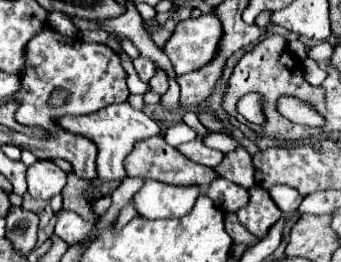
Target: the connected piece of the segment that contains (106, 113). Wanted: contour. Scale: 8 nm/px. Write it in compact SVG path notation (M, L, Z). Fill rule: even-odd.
M128 102L114 104L110 108L104 108L96 114L88 114L88 116L60 116L58 126L66 128L66 132L76 132L80 136L86 136L98 144L98 170L96 170L98 176L96 178L100 182L124 180L126 172L124 172L122 162L128 156L128 152L132 150L132 146L138 140L160 134L160 126L154 120L150 120L142 110L134 110Z

